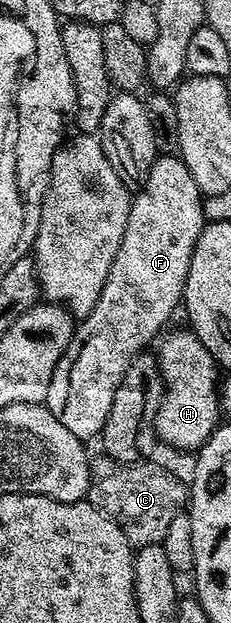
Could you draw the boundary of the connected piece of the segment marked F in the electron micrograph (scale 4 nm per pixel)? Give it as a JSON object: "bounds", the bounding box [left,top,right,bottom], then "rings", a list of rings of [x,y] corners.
{"bounds":[46,154,205,441],"rings":[[[161,154],[154,161],[146,181],[132,195],[126,233],[122,233],[122,245],[118,245],[106,285],[102,285],[102,297],[98,297],[91,313],[75,324],[72,339],[66,345],[50,381],[46,400],[48,411],[54,413],[54,417],[58,417],[58,421],[62,421],[62,425],[66,425],[66,429],[70,429],[70,433],[82,441],[95,440],[103,431],[114,393],[120,380],[133,366],[132,358],[148,342],[151,344],[157,338],[165,328],[164,322],[175,313],[176,307],[178,311],[181,306],[184,282],[190,273],[190,257],[194,253],[194,245],[200,242],[205,226],[204,199],[194,177],[190,177],[190,169],[186,169],[186,165],[175,154]]]}

